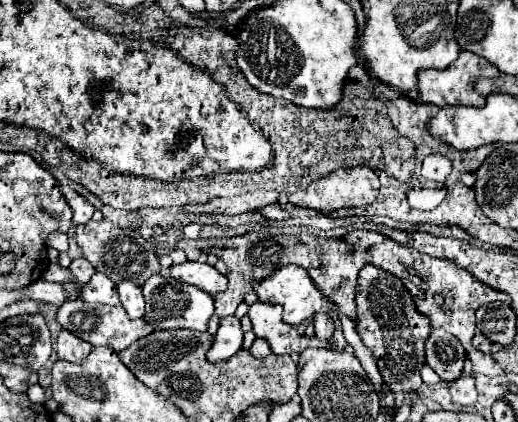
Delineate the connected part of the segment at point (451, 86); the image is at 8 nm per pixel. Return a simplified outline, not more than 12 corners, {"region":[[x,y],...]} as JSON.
{"region":[[463,51],[447,69],[419,71],[421,101],[483,107],[479,77],[499,77],[487,59]]}

